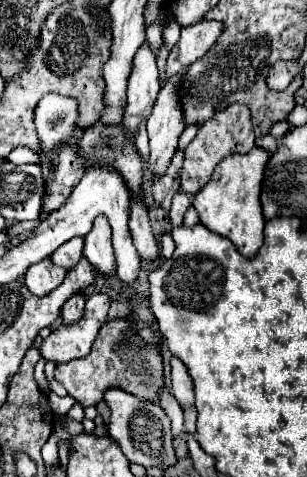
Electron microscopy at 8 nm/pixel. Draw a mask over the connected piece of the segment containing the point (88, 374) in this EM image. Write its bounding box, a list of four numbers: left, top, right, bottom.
[54,316,164,408]

